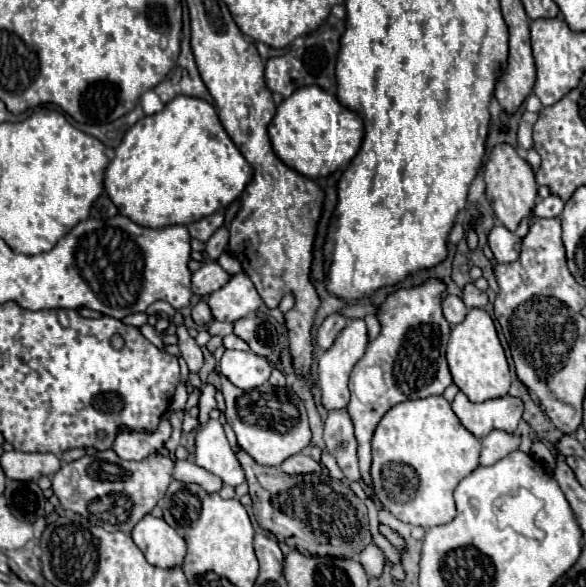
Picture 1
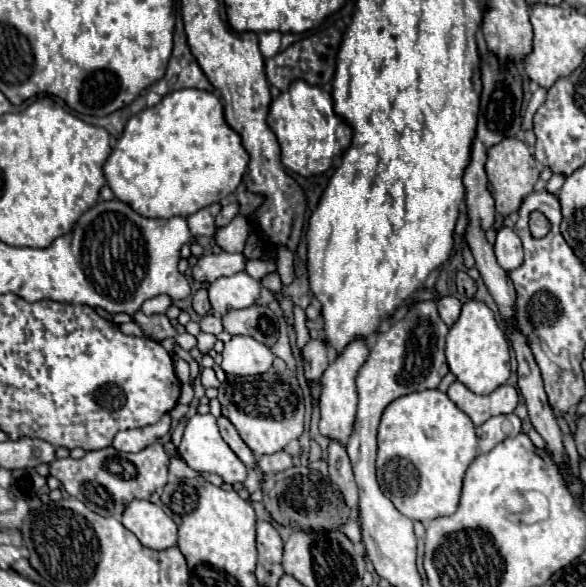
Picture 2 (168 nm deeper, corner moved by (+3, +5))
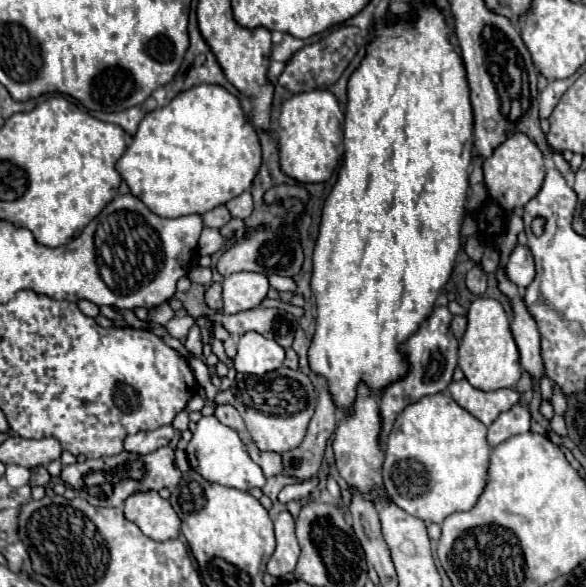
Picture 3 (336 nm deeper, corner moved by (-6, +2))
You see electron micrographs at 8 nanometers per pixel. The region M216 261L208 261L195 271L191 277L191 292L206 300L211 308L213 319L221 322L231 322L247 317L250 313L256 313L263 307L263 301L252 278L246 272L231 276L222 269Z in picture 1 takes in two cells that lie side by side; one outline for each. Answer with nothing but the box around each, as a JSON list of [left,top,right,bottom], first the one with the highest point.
[[192,261,232,299],[205,272,263,324]]

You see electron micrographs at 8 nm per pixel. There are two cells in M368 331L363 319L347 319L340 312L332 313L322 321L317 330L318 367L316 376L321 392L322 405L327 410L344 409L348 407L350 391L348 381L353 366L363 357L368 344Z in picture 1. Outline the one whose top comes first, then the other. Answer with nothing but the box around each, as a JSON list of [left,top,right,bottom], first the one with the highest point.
[[317,312,347,351],[316,319,368,410]]

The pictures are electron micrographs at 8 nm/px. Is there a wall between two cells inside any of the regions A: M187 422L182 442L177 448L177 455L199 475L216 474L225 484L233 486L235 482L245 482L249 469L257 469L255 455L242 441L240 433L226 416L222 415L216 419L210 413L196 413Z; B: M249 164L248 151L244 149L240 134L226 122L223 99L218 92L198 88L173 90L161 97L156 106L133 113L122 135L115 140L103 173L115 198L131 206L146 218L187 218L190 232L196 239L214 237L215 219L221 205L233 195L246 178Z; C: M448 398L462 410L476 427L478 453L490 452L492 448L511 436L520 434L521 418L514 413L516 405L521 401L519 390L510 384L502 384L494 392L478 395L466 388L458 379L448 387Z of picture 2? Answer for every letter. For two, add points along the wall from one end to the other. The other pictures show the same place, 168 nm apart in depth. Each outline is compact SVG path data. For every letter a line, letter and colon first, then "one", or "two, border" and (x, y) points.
A: two, border (216, 419), (218, 431), (223, 441), (249, 468)
B: two, border (221, 204), (219, 202), (210, 203), (192, 213), (187, 219)
C: two, border (513, 413), (492, 415), (476, 428)

